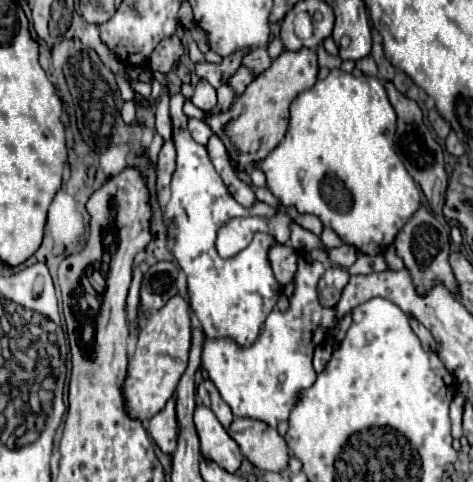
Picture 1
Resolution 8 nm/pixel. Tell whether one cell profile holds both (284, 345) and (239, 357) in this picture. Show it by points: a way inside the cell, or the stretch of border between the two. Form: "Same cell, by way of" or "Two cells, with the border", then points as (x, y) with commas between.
Same cell, by way of (262, 353)

